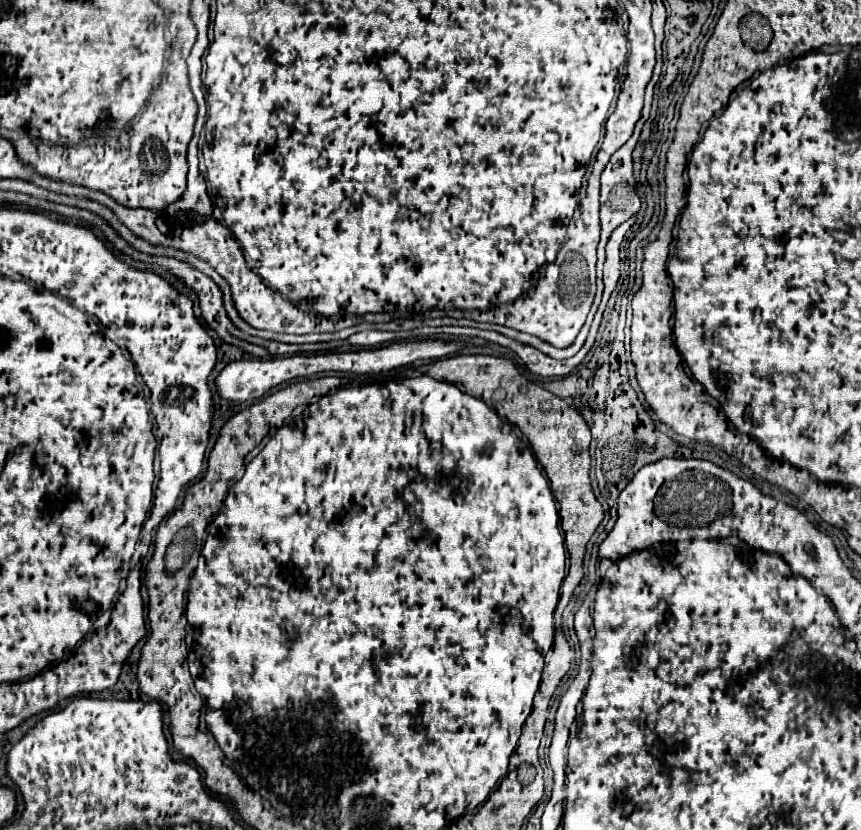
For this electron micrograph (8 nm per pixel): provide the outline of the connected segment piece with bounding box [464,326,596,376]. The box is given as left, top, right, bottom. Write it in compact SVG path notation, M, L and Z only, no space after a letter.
M592 326L590 336L588 336L586 344L582 346L582 350L578 354L574 354L572 358L568 358L568 360L554 360L554 358L546 356L544 352L540 352L538 348L516 342L516 340L504 336L504 334L498 334L498 332L488 332L488 330L478 330L478 328L464 328L464 334L466 336L480 336L484 340L490 340L490 342L496 342L500 346L506 346L506 348L514 350L522 358L522 362L528 366L528 370L538 374L538 376L566 376L568 372L572 372L582 362L582 358L590 350L592 338L596 334L596 326Z

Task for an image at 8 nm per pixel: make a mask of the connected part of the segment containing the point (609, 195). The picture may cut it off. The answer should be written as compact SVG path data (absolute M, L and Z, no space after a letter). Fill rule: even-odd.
M634 132L632 138L630 138L622 148L618 148L618 150L612 154L612 158L610 158L610 162L606 164L606 168L604 168L604 172L602 172L602 178L600 178L600 182L602 182L602 186L600 186L600 202L602 202L602 206L600 206L600 224L602 224L602 236L600 236L600 244L598 244L598 266L596 266L596 272L598 272L598 274L602 274L604 246L606 246L608 238L610 238L612 230L614 230L616 226L620 226L622 222L626 222L628 218L632 218L632 216L638 212L638 208L640 208L640 198L638 198L636 190L634 190L636 180L634 180L634 176L632 176L632 156L630 156L630 154L632 154L632 148L634 148L634 144L636 144L636 138L638 138L638 134Z

